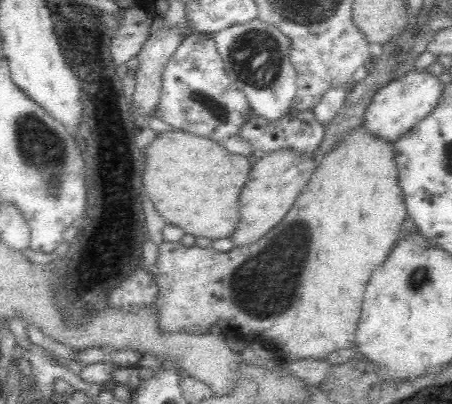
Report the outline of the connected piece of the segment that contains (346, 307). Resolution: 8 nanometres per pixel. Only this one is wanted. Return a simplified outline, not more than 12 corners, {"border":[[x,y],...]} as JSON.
{"border":[[365,124],[282,223],[160,245],[159,334],[351,348],[406,213]]}

